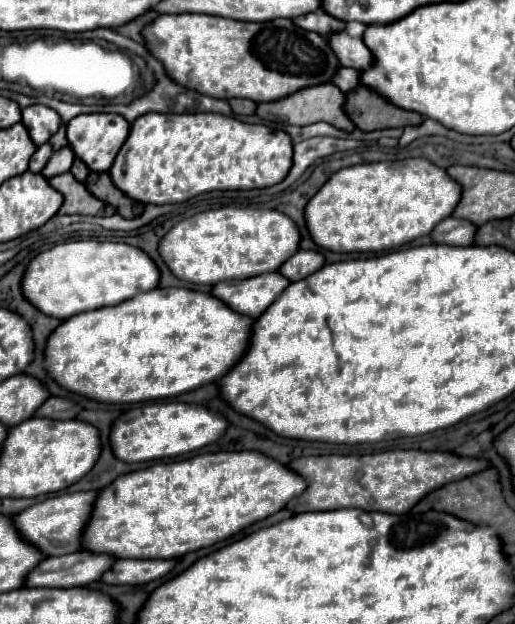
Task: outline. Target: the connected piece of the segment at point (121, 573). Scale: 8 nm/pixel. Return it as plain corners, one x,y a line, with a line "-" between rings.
116,560
110,570
102,574
104,584
144,584
162,578
174,568
176,560

